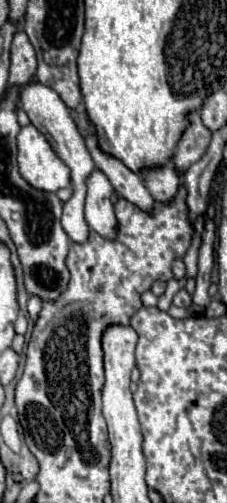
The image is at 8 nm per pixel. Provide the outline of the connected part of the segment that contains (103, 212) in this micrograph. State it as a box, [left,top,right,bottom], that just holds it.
[84,170,116,236]

